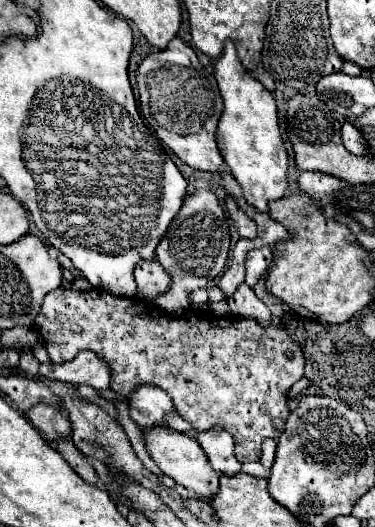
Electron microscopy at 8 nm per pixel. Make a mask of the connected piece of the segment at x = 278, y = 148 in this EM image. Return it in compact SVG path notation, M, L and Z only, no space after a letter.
M225 40L223 52L213 62L215 80L223 94L223 112L217 124L217 146L229 172L239 182L245 200L259 212L267 214L269 200L283 198L287 190L287 150L279 134L277 104L273 94L253 76L249 76L237 58L235 44Z

